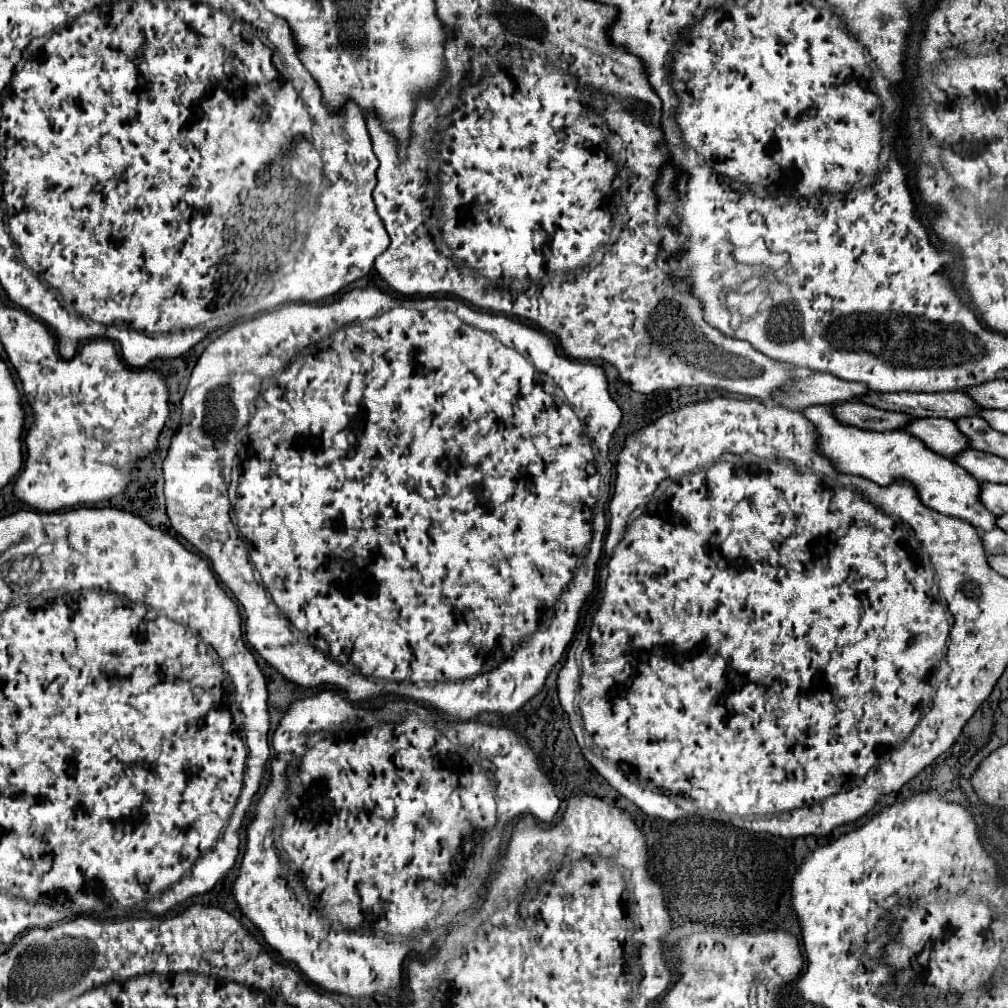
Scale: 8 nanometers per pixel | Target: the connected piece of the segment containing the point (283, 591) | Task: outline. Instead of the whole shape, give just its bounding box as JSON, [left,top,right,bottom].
[163,285,621,720]

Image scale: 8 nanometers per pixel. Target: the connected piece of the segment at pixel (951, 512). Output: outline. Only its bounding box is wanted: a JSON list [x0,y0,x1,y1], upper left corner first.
[803,404,997,530]

